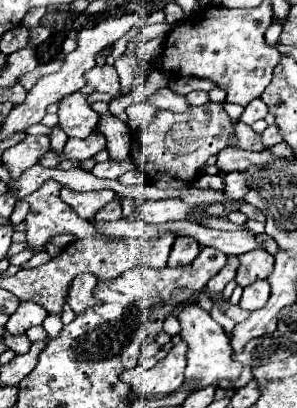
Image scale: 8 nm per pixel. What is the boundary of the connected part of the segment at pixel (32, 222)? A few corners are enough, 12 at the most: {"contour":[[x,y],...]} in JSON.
{"contour":[[45,181],[29,203],[29,245],[41,247],[53,235],[101,237],[89,221],[59,201],[61,183]]}

